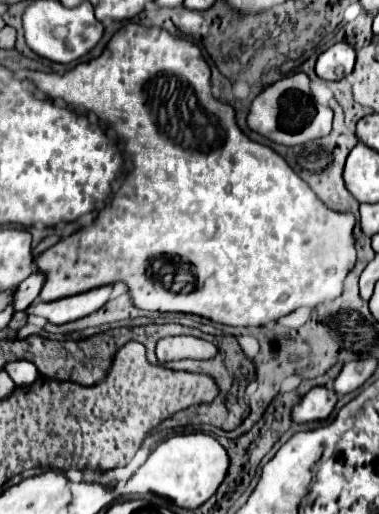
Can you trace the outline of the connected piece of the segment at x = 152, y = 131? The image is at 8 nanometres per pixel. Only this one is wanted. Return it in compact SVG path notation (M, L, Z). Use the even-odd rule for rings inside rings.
M127 24L127 26L123 26L119 32L115 32L115 36L109 40L109 44L105 46L105 50L101 52L101 56L97 56L97 58L93 58L93 60L89 60L89 62L79 62L73 70L67 70L65 74L55 74L55 72L33 72L33 70L29 70L29 72L27 72L27 78L35 84L37 90L41 90L43 94L47 94L51 100L53 100L53 98L63 98L65 104L75 106L75 108L83 108L85 112L93 112L93 114L97 114L99 120L105 120L105 122L117 132L117 136L125 142L125 152L131 156L131 162L133 162L133 170L125 176L123 186L121 186L121 188L115 192L115 196L105 204L105 208L99 212L99 216L93 220L91 226L73 232L71 236L59 240L55 246L47 248L45 252L33 256L33 266L35 266L35 270L39 270L39 272L45 276L45 284L43 284L43 288L41 288L39 300L43 300L43 302L53 302L53 300L67 298L67 296L73 296L73 294L83 294L83 292L93 290L93 288L97 288L97 286L107 286L107 284L123 282L123 284L127 284L127 288L129 288L129 292L131 292L131 300L133 300L133 304L135 304L137 308L141 308L141 310L157 310L157 312L191 312L191 314L199 314L199 316L205 316L205 318L209 318L209 320L213 320L213 322L221 322L221 324L227 324L227 326L265 326L267 322L275 322L275 320L279 320L279 318L291 314L291 312L297 310L299 306L315 308L317 304L321 304L321 302L325 302L325 300L335 300L337 296L341 296L341 292L343 292L343 280L345 280L345 276L349 274L349 270L353 268L353 264L355 264L355 246L353 246L353 226L355 226L355 216L349 214L349 212L347 212L347 214L341 214L341 212L333 212L333 210L325 208L325 206L321 204L321 200L317 200L317 196L313 194L313 190L311 190L311 188L309 188L309 186L307 186L307 184L305 184L305 182L303 182L303 180L289 168L289 164L285 164L285 160L283 160L275 150L271 150L269 146L257 144L257 142L249 140L243 132L239 132L239 126L237 126L237 122L235 122L235 110L233 110L227 102L215 100L213 94L211 94L211 70L209 70L207 62L203 60L201 50L199 50L197 46L193 46L191 42L185 42L185 40L181 40L181 38L171 36L171 34L169 34L167 30L163 30L163 28L143 28L143 26L139 26L139 24Z

